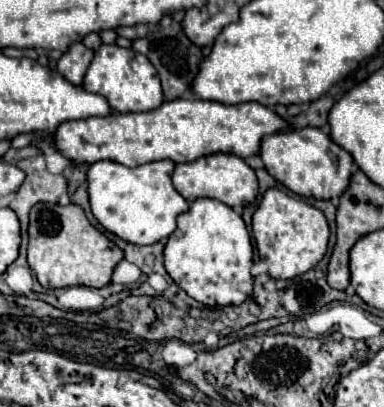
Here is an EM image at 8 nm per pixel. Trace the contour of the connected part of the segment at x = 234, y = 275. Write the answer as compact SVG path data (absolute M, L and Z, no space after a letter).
M196 199L192 207L178 217L176 231L164 247L164 267L178 287L192 299L214 305L240 305L252 295L252 241L242 217L218 199Z

